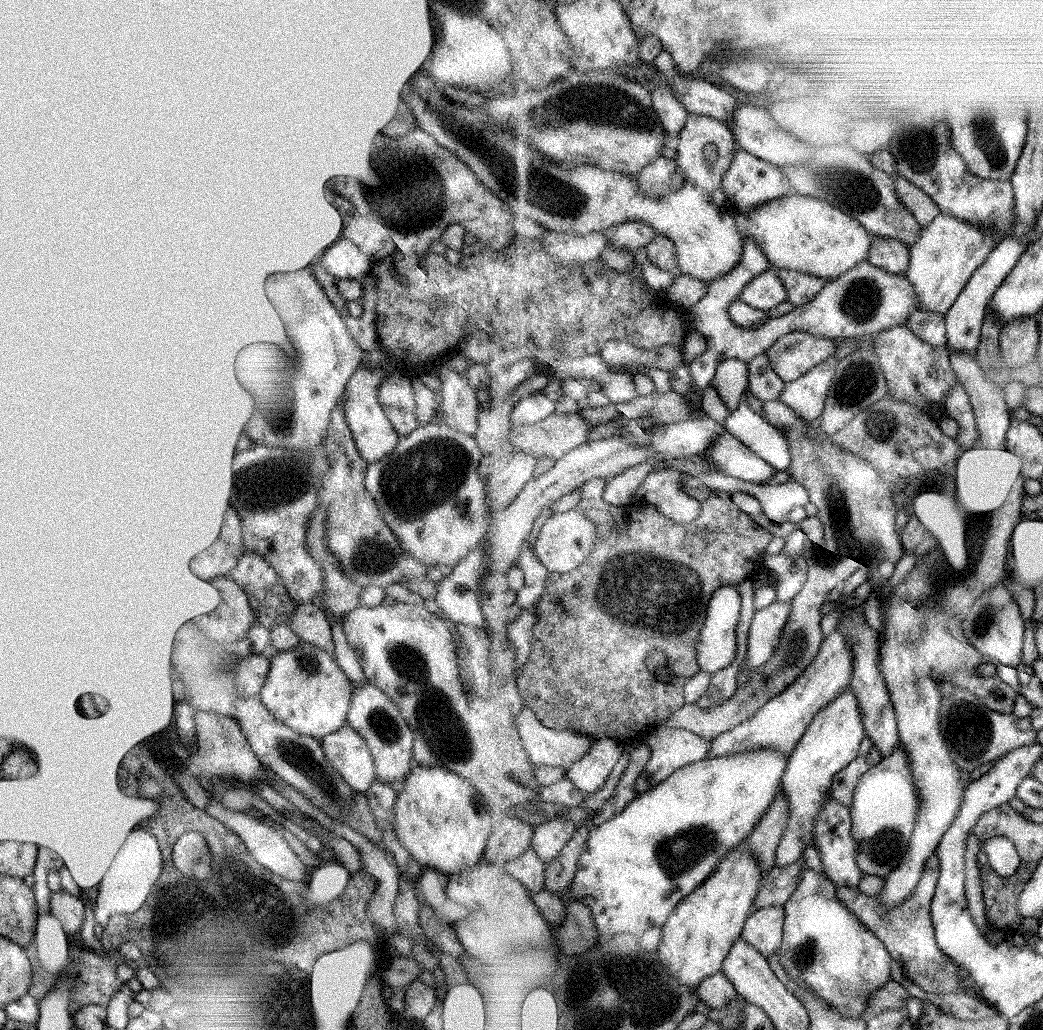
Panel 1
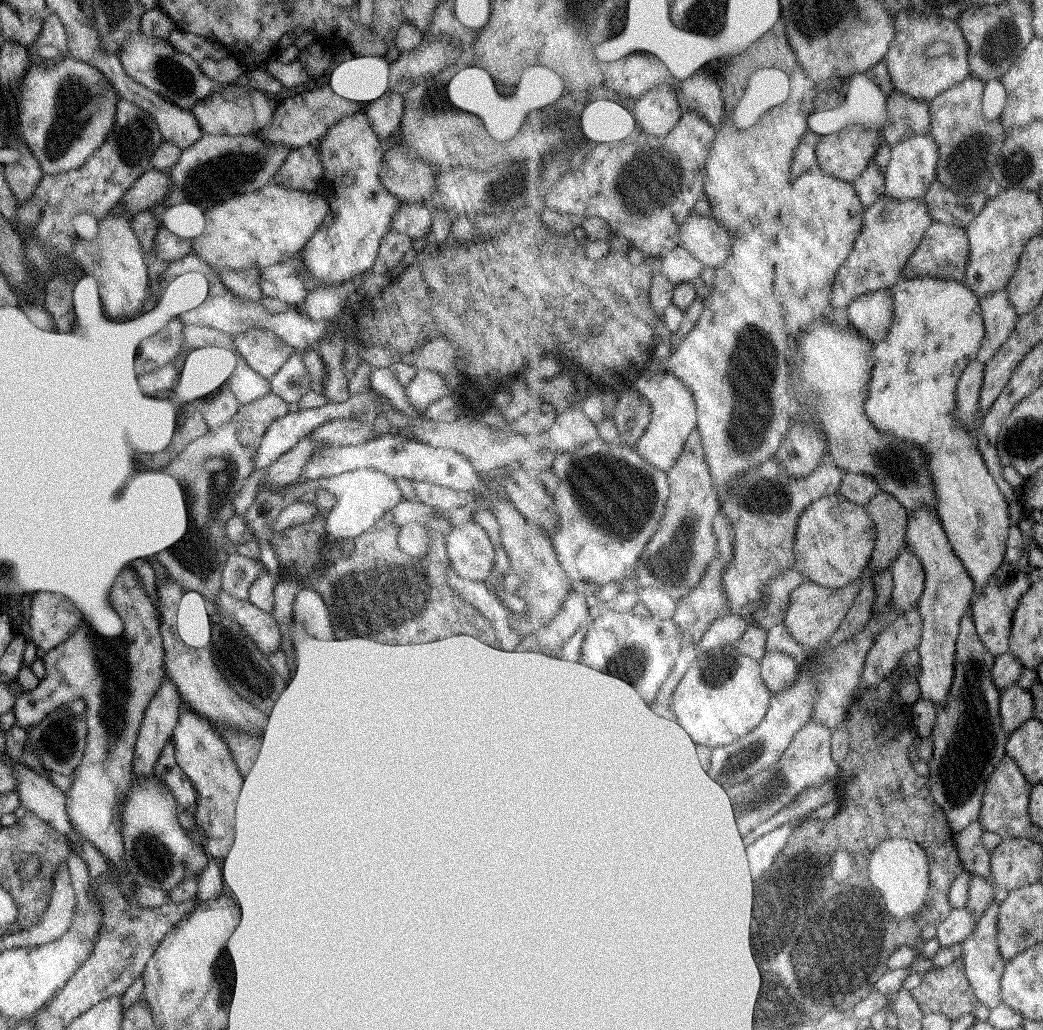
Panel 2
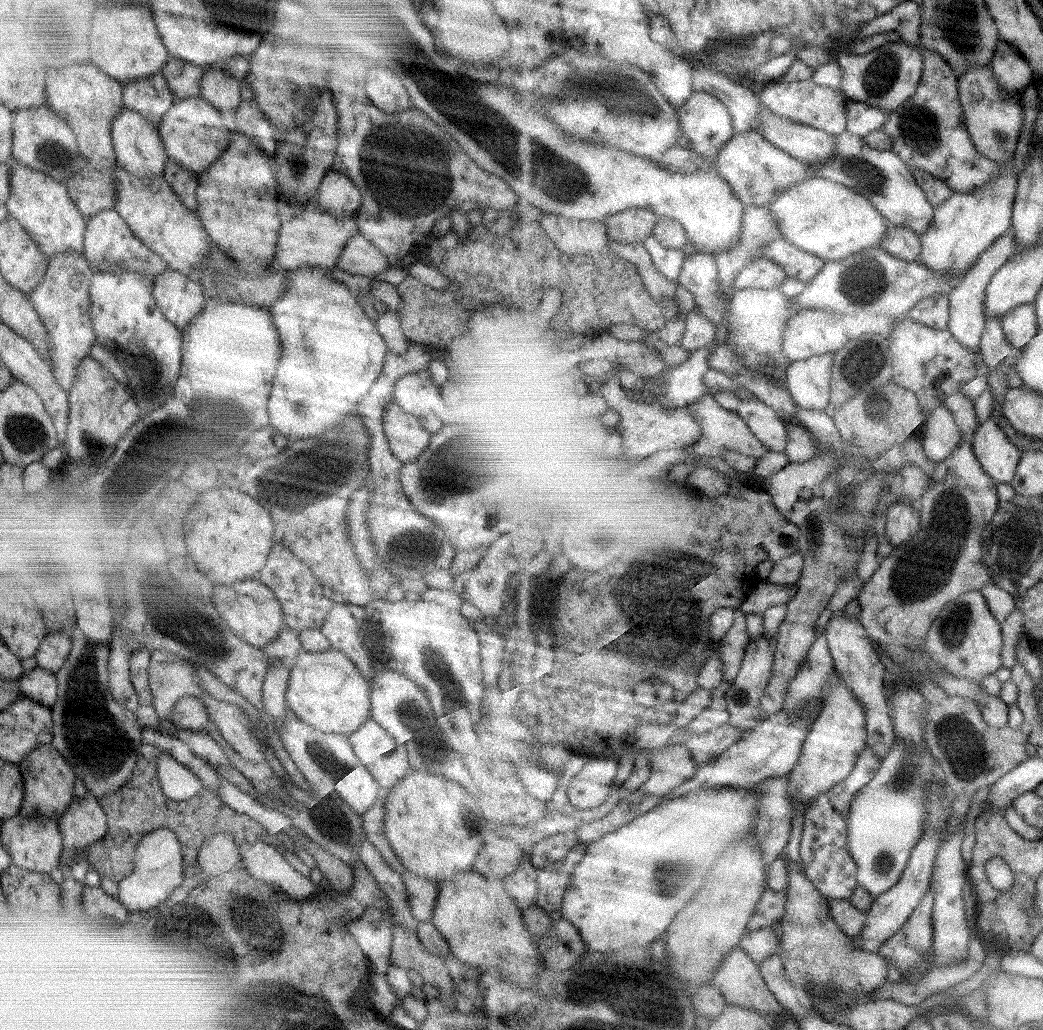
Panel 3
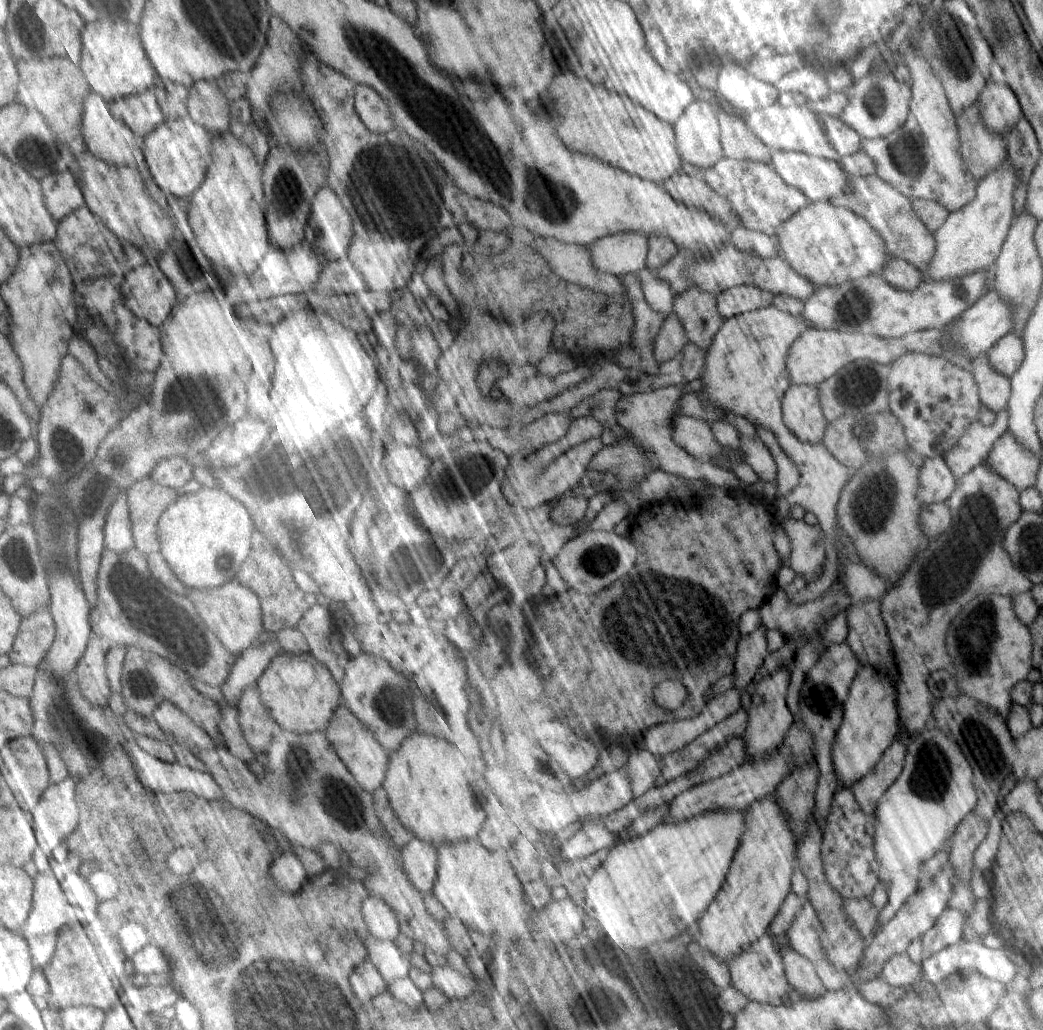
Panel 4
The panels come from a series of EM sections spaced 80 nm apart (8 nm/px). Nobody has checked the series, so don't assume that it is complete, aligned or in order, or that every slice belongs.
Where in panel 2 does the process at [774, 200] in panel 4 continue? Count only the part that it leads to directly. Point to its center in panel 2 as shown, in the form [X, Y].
[302, 171]

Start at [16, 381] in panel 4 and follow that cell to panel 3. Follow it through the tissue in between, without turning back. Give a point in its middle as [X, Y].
[25, 366]

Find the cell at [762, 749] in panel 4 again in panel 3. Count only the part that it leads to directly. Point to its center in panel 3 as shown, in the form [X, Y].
[742, 698]

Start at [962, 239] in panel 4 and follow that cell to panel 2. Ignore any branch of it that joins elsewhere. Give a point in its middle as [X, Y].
[112, 259]

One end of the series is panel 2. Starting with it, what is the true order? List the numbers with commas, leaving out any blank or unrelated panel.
2, 1, 3, 4

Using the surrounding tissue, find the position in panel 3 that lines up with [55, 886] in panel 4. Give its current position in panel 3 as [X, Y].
[79, 889]

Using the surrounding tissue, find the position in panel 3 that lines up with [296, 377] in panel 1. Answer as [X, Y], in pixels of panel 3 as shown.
[323, 375]

